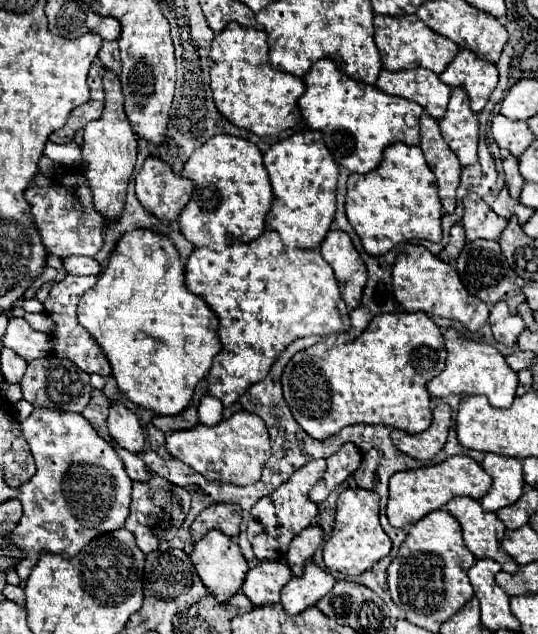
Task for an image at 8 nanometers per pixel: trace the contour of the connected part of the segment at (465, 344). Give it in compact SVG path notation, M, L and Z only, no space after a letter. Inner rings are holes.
M448 328L444 332L444 340L446 340L446 352L448 352L446 368L442 370L440 376L436 376L434 380L426 384L430 396L442 398L448 394L458 394L458 396L482 394L488 398L488 402L494 408L508 408L516 396L518 376L506 364L504 356L492 344L478 344L478 342L462 338L454 328Z

